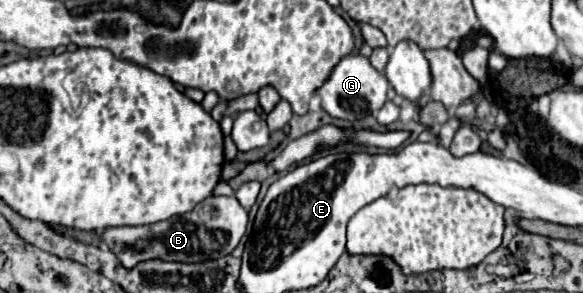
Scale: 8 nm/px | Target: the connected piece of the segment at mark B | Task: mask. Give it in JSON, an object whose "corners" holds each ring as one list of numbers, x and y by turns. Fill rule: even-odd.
{"corners":[[209,196,195,210,173,216,163,222,145,226,117,226,105,228,101,240,115,254,121,268,131,270,139,262,147,260,167,260,167,262,207,262,217,260,235,250,247,228,247,210,237,204,235,196],[201,228,205,232,201,232]]}

